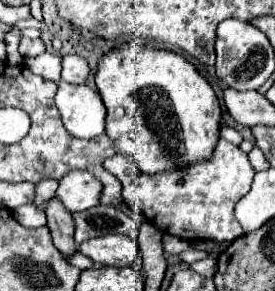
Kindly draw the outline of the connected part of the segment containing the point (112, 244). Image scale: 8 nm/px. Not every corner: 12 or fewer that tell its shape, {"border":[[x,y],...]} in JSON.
{"border":[[127,235],[95,237],[79,251],[97,265],[127,267],[139,255]]}

